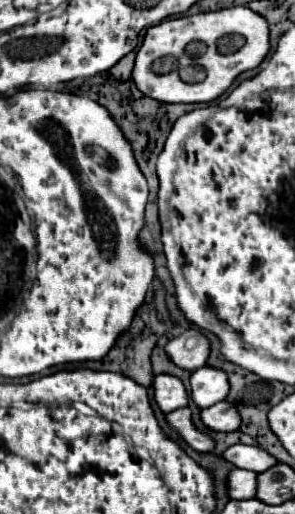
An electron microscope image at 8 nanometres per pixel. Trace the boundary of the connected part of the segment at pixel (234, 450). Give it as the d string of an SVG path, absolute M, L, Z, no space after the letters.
M232 445L222 453L222 459L226 459L238 469L246 469L254 473L262 473L270 469L270 465L276 465L274 457L262 453L262 449L256 449L256 445Z

